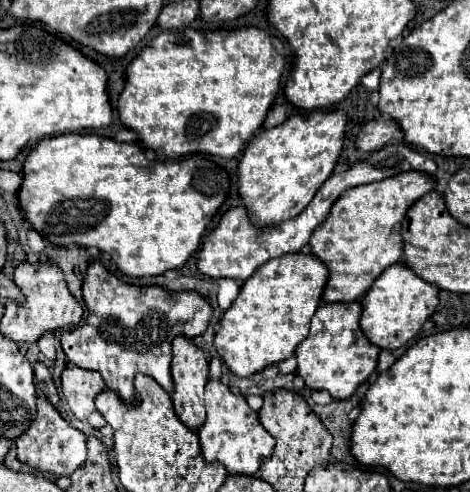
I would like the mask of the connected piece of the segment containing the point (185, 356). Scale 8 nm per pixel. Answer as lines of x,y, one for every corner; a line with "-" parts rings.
178,335
172,341
172,379
174,379
172,401
174,401
176,415
180,417
182,423
186,423
186,427
196,431
204,423
204,419
206,419
206,411
204,411
204,385
206,385
206,379
208,379
208,361
204,357
204,351
200,347
196,347
184,335

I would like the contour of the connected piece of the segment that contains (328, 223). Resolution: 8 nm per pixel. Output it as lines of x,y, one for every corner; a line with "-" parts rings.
408,171
346,191
334,203
328,219
310,237
312,253
318,255
318,259
322,259
330,269
322,299
328,303
362,299
382,271
402,259
404,245
400,231
408,207
434,189
436,179
420,171

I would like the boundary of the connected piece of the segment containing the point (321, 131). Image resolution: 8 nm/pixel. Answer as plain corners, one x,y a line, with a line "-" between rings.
300,111
282,125
260,131
250,141
240,159
238,175
240,197
256,225
274,225
304,211
340,159
346,123
344,111

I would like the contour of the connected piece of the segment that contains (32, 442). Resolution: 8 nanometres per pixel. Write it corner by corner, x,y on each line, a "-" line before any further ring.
38,395
38,411
34,423
16,439
16,453
20,461
26,461
42,473
72,475
72,471
76,471
86,461
86,435
62,419
44,395

